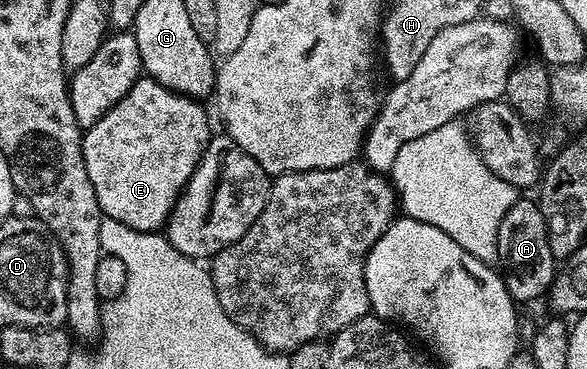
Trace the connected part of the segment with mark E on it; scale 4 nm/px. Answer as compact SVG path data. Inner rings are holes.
M140 78L127 94L83 132L83 161L97 194L99 211L106 219L116 220L133 230L159 232L167 223L183 188L190 180L199 159L213 137L207 112L198 99L182 96L150 78Z

